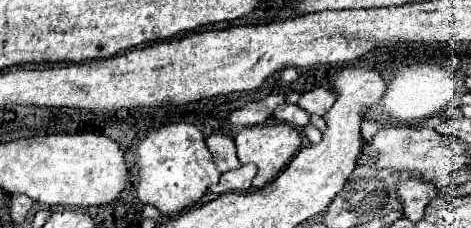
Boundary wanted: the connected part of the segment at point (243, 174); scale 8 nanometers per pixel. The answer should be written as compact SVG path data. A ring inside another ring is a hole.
M253 163L241 165L239 169L223 173L219 183L211 185L209 191L215 195L227 193L227 191L247 191L247 189L251 189L251 181L253 181L255 173L257 173L257 165L253 165Z

